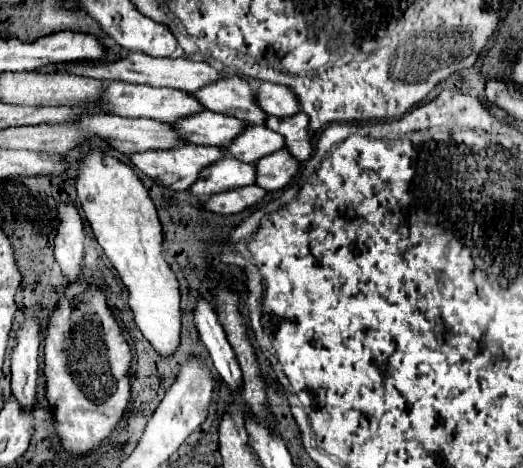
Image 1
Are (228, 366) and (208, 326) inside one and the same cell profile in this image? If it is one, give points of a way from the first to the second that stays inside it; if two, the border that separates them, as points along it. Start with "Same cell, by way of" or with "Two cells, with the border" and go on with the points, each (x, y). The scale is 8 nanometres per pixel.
Same cell, by way of (215, 348)

